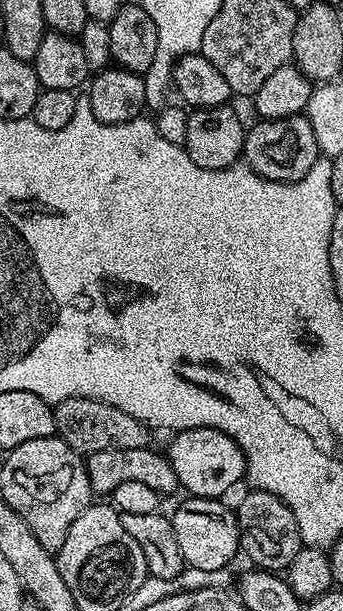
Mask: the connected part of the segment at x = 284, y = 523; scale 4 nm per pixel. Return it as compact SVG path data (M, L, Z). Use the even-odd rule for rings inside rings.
M256 488L248 491L248 496L237 507L239 518L239 543L242 555L252 560L254 567L276 574L282 573L293 562L297 550L304 547L299 537L297 518L293 518L293 510L277 498L277 494L269 494Z

